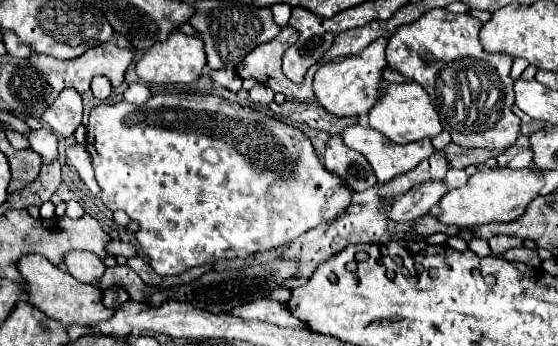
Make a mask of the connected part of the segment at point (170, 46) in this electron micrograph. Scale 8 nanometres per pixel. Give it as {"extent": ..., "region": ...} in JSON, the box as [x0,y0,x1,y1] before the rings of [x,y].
{"extent":[137,32,205,84],"region":[[[173,32],[167,42],[153,44],[149,52],[143,54],[143,58],[137,62],[137,74],[143,78],[143,82],[151,84],[189,84],[195,82],[205,68],[205,50],[203,42],[193,36],[185,36],[183,32]]]}

